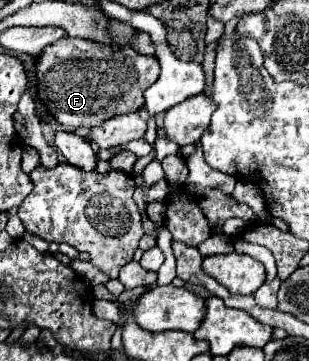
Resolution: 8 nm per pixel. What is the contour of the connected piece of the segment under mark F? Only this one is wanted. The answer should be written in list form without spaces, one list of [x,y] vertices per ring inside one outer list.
[[[58,39],[44,47],[34,65],[34,95],[64,127],[98,127],[116,115],[136,113],[144,107],[144,91],[158,79],[156,57],[136,53],[132,47],[112,47],[90,39]]]

